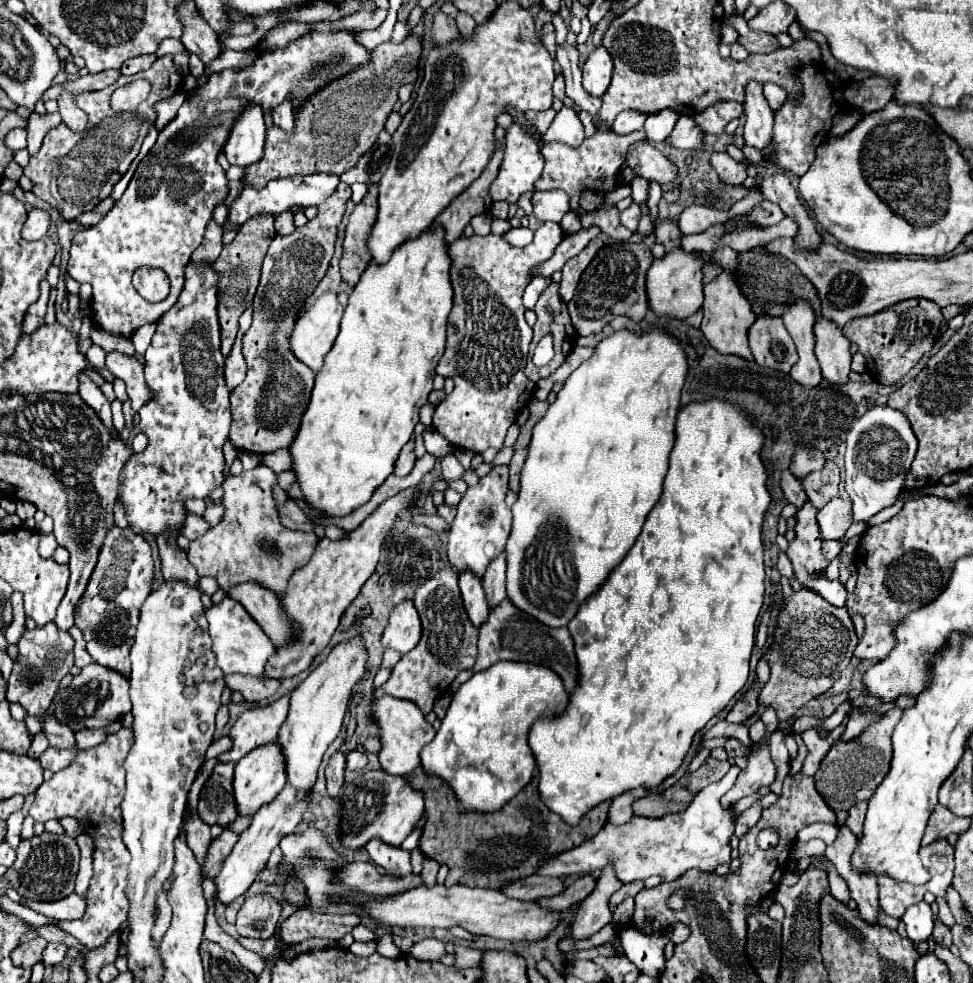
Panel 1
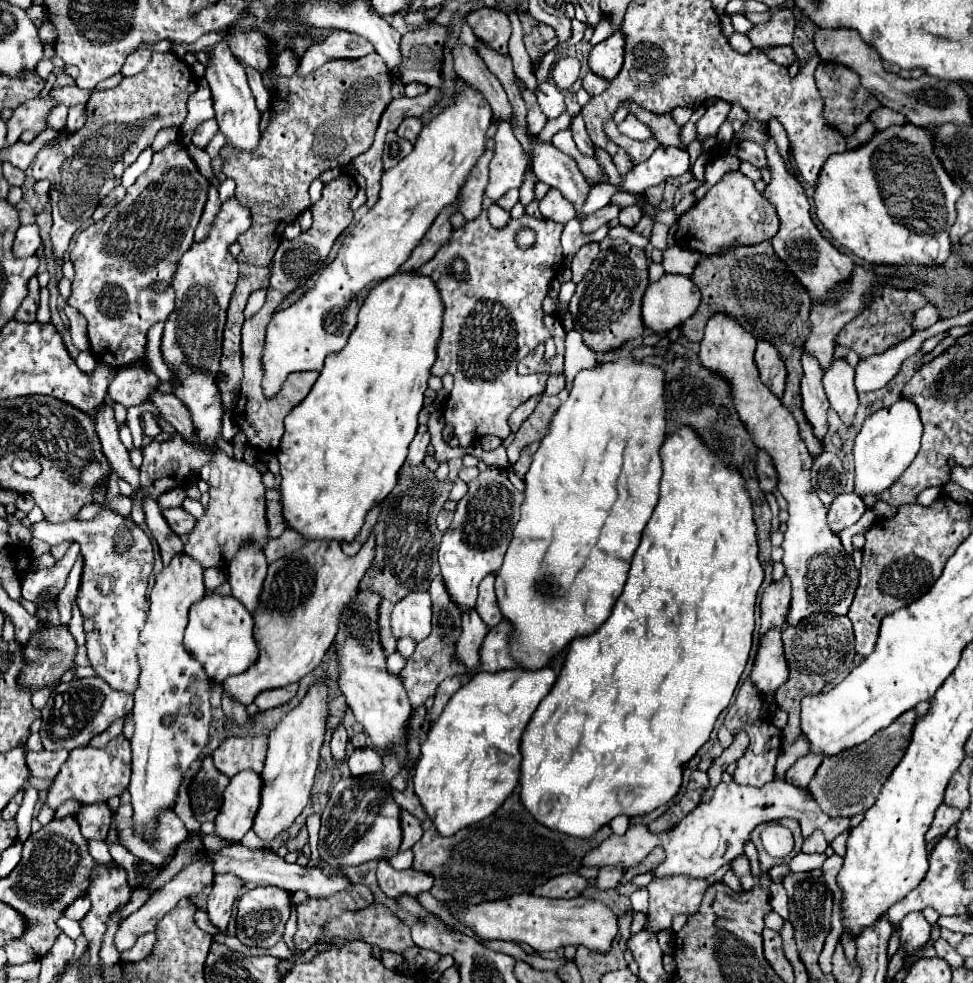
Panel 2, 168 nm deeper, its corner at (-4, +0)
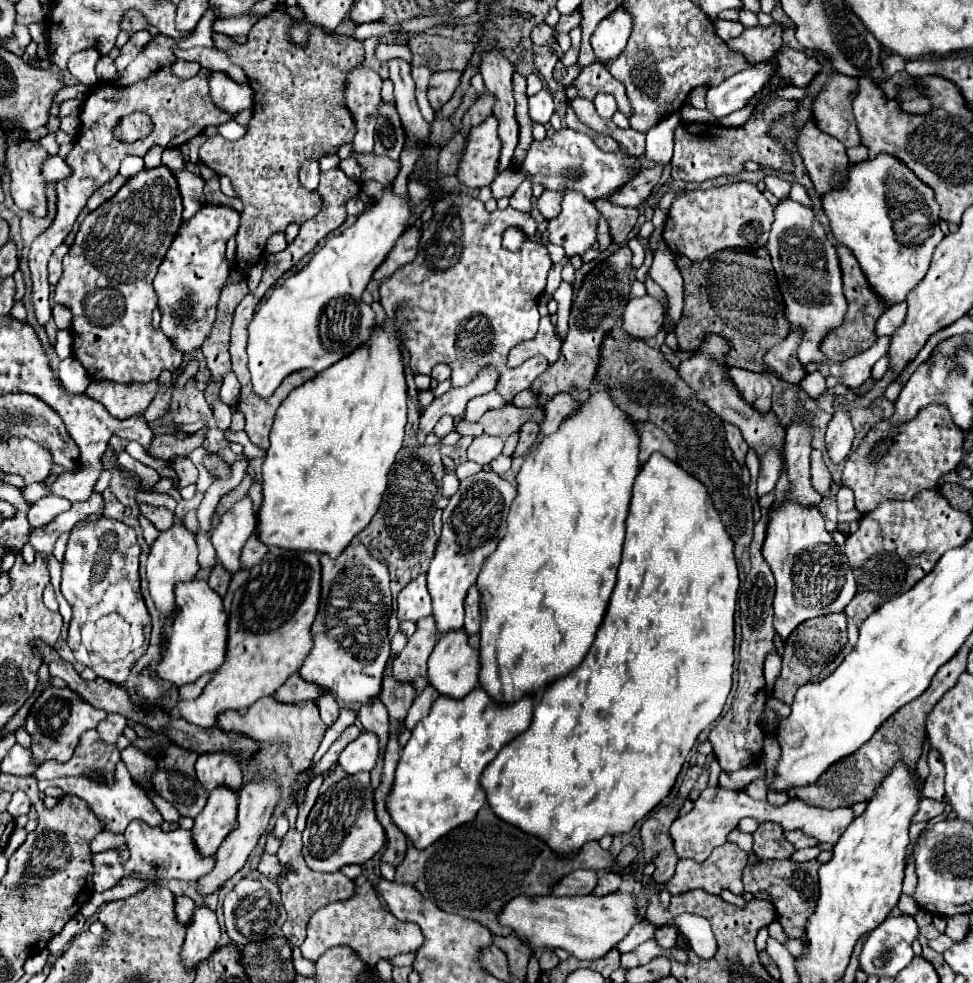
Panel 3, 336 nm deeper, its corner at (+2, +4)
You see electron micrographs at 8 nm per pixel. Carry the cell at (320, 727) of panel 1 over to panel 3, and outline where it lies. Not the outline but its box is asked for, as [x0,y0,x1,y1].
[198,781,280,897]

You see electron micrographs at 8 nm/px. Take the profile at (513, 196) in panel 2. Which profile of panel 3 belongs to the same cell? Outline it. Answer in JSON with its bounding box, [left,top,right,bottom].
[490,127,642,201]

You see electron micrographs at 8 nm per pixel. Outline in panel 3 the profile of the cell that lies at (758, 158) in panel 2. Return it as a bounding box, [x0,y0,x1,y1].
[764,177,790,199]

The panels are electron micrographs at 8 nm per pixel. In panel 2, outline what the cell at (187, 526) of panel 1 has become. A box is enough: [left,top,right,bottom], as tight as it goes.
[162,507,196,535]

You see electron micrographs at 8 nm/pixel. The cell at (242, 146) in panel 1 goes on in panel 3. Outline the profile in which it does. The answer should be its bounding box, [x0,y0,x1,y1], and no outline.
[210,73,254,115]

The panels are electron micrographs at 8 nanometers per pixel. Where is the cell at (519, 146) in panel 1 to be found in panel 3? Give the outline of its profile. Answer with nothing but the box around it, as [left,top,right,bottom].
[456,117,500,189]

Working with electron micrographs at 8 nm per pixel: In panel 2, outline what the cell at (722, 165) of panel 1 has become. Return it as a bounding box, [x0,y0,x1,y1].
[676,171,780,255]

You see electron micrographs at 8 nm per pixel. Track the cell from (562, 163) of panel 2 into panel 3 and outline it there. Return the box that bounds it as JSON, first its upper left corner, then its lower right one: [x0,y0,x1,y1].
[548,191,598,259]

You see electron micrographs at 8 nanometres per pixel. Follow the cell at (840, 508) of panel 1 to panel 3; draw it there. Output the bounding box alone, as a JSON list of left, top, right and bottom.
[836,487,854,511]

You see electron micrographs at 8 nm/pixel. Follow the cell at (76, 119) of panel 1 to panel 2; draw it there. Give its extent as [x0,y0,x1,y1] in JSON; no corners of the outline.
[66,105,86,131]

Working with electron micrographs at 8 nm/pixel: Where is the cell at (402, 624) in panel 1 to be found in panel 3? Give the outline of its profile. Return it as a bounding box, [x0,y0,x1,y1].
[398,575,432,621]

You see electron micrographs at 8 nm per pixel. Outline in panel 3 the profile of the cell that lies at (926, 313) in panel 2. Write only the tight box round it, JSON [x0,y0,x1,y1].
[876,303,906,337]

